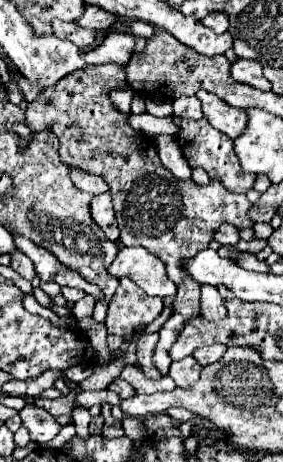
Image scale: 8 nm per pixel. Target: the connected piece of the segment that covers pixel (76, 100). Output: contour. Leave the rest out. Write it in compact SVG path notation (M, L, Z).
M103 64L77 70L65 80L59 80L55 88L47 88L25 110L25 124L33 132L51 130L61 142L61 162L69 168L81 168L89 174L101 176L109 184L109 192L115 204L115 218L121 230L119 242L123 246L141 246L147 252L161 258L167 266L169 278L177 286L173 316L159 330L159 342L153 352L153 364L167 376L169 372L169 348L183 330L185 320L199 316L199 284L185 274L181 262L195 256L195 252L209 246L213 232L233 218L233 226L251 228L253 222L247 216L251 202L245 194L231 194L219 180L211 180L207 186L199 186L193 180L175 178L159 160L155 140L143 132L137 132L127 122L127 114L117 112L109 100L113 88L127 88L125 66Z

